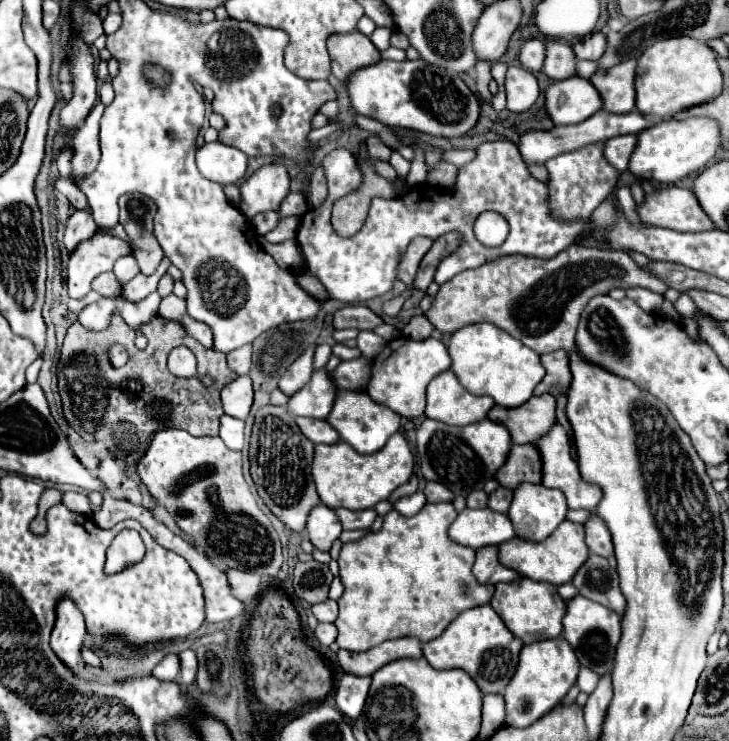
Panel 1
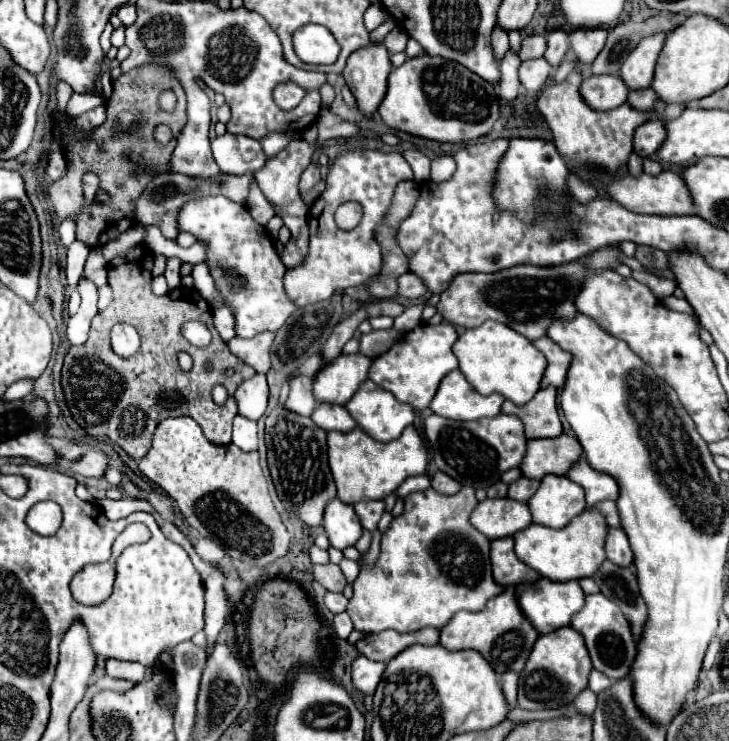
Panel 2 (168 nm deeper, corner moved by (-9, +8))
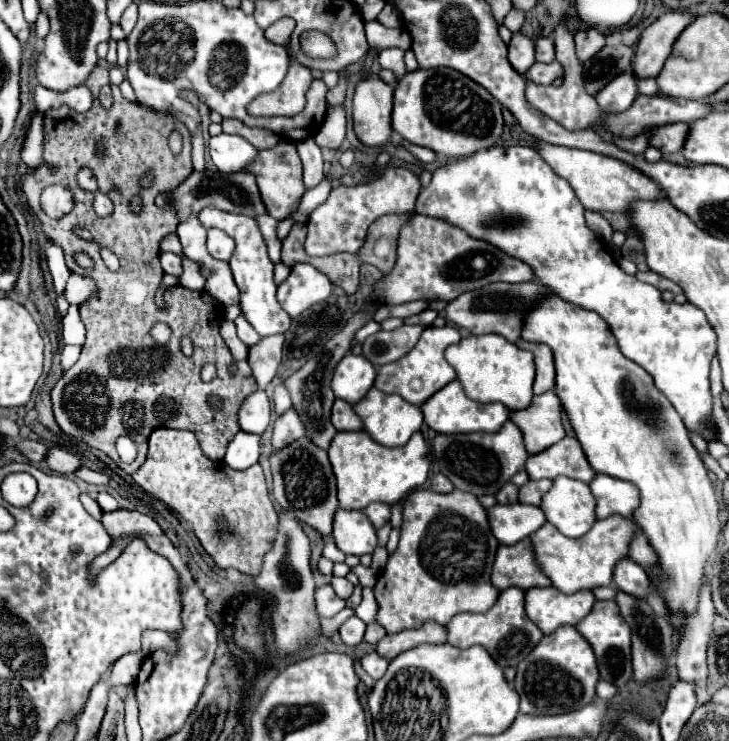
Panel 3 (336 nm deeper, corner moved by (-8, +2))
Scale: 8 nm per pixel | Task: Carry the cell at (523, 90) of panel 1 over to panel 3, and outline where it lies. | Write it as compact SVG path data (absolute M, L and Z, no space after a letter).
M553 61L553 63L535 63L531 69L523 75L527 81L533 81L537 85L551 85L557 77L563 75L563 67Z

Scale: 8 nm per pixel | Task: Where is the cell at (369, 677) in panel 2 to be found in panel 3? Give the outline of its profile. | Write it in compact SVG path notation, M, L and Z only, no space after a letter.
M367 653L363 659L361 659L361 667L367 671L367 675L373 679L373 681L379 681L385 671L387 671L387 665L389 661L385 657L379 657L377 653Z

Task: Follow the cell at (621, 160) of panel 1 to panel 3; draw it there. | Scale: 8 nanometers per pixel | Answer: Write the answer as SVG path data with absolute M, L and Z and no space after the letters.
M669 123L669 125L655 127L649 133L649 147L659 149L663 155L677 153L683 147L687 129L689 129L687 123Z

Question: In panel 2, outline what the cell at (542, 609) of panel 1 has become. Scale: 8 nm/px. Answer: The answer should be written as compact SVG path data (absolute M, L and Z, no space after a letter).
M540 579L538 583L530 583L530 585L516 585L516 593L522 613L530 619L530 623L538 633L552 633L558 627L570 625L570 619L584 607L584 597L586 597L578 581L558 583L550 579Z

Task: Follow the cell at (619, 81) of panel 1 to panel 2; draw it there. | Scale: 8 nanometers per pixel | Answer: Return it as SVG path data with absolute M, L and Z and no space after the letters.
M666 33L648 35L648 37L642 39L642 41L638 43L638 47L628 55L626 63L622 65L620 77L624 79L624 83L626 83L630 89L648 87L648 85L652 83L656 59L658 59L658 53L660 53L662 47L664 47L664 39L666 39Z

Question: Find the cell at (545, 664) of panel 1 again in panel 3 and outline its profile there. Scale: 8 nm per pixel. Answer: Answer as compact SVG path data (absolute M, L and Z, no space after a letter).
M563 625L555 633L543 637L539 645L521 661L521 665L517 665L515 689L521 697L521 713L559 715L581 709L593 701L597 681L599 671L593 649L575 627Z

